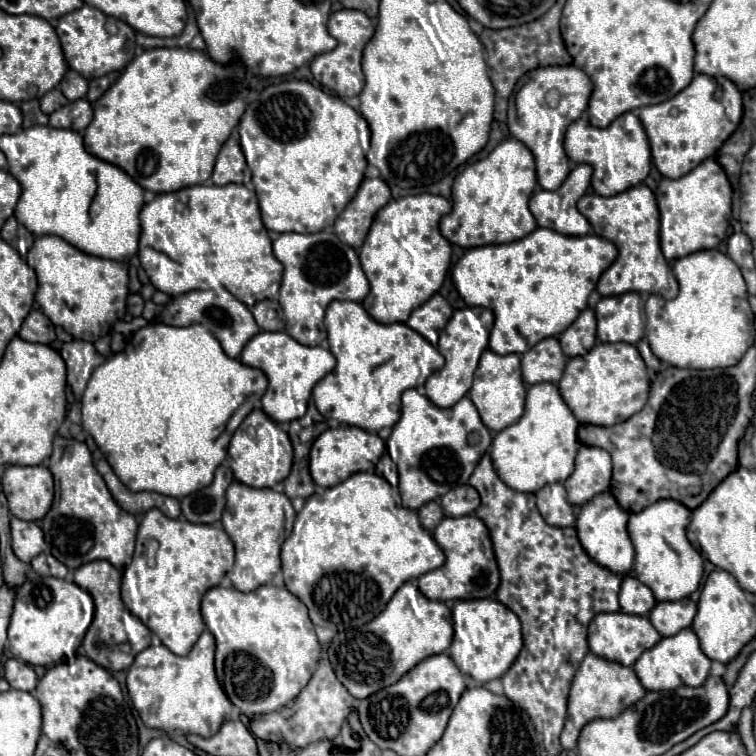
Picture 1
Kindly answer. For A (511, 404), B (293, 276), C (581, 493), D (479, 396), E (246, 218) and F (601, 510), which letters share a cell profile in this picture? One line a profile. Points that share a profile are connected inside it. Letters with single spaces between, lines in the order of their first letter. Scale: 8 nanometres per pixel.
A D
B
C
E
F

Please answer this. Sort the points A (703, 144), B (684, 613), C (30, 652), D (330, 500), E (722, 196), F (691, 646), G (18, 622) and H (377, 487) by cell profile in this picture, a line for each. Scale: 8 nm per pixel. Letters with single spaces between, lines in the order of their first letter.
A
B
C G
D H
E
F

